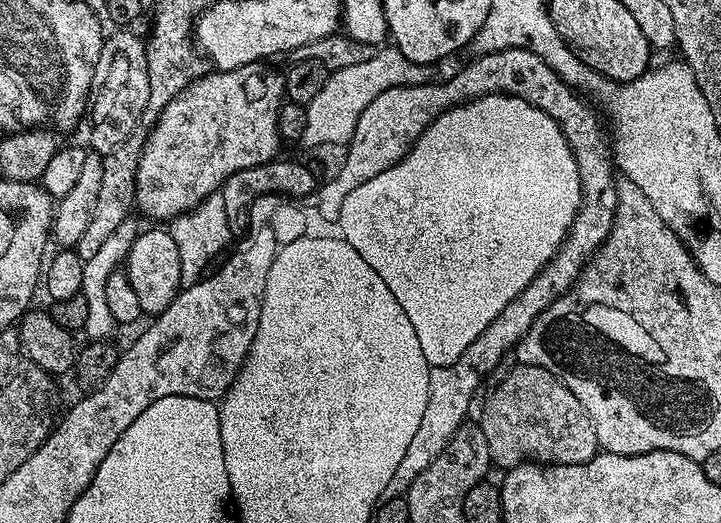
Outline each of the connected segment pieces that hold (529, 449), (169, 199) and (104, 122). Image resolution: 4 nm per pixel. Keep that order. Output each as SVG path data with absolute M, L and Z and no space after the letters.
M520 364L493 390L484 404L484 413L478 417L482 434L486 434L486 446L490 446L490 458L500 470L516 468L519 464L581 464L590 462L601 451L598 434L590 414L574 394L554 374L538 366Z
M247 64L246 66L238 66L234 70L226 70L218 72L209 70L195 80L190 86L186 86L174 97L170 102L170 106L166 106L166 110L162 110L162 114L158 118L158 122L148 132L148 137L144 143L144 149L140 155L138 162L138 174L136 175L136 199L135 203L140 204L140 208L148 216L153 216L153 221L168 222L173 216L181 216L183 212L188 212L191 208L195 208L197 204L204 201L206 196L211 192L217 191L230 178L230 174L234 174L238 170L246 170L250 166L258 166L264 164L267 160L273 159L277 155L276 152L280 148L280 132L276 129L276 111L280 108L280 100L284 96L284 78L278 71L276 72L256 72L258 70L256 64Z
M116 30L104 41L94 70L90 93L92 129L88 132L87 147L96 154L114 151L138 126L142 110L146 110L146 98L150 96L150 78L146 66L146 44L132 30Z

